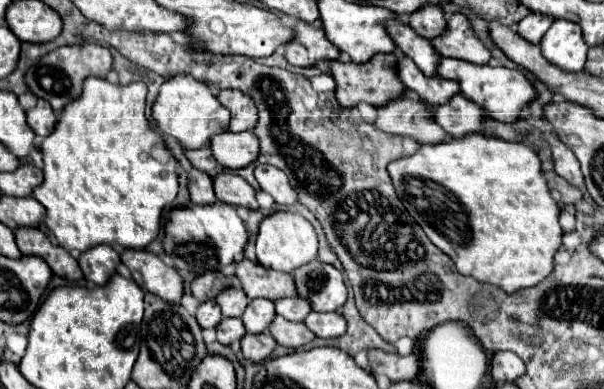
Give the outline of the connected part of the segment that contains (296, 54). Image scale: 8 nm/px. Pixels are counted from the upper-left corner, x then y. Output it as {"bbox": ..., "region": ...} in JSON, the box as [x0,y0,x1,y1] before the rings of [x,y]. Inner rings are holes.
{"bbox":[284,20,340,66],"region":[[[300,20],[292,30],[292,40],[284,44],[284,58],[290,64],[312,66],[316,60],[336,60],[340,56],[338,48],[322,34],[320,28]]]}

